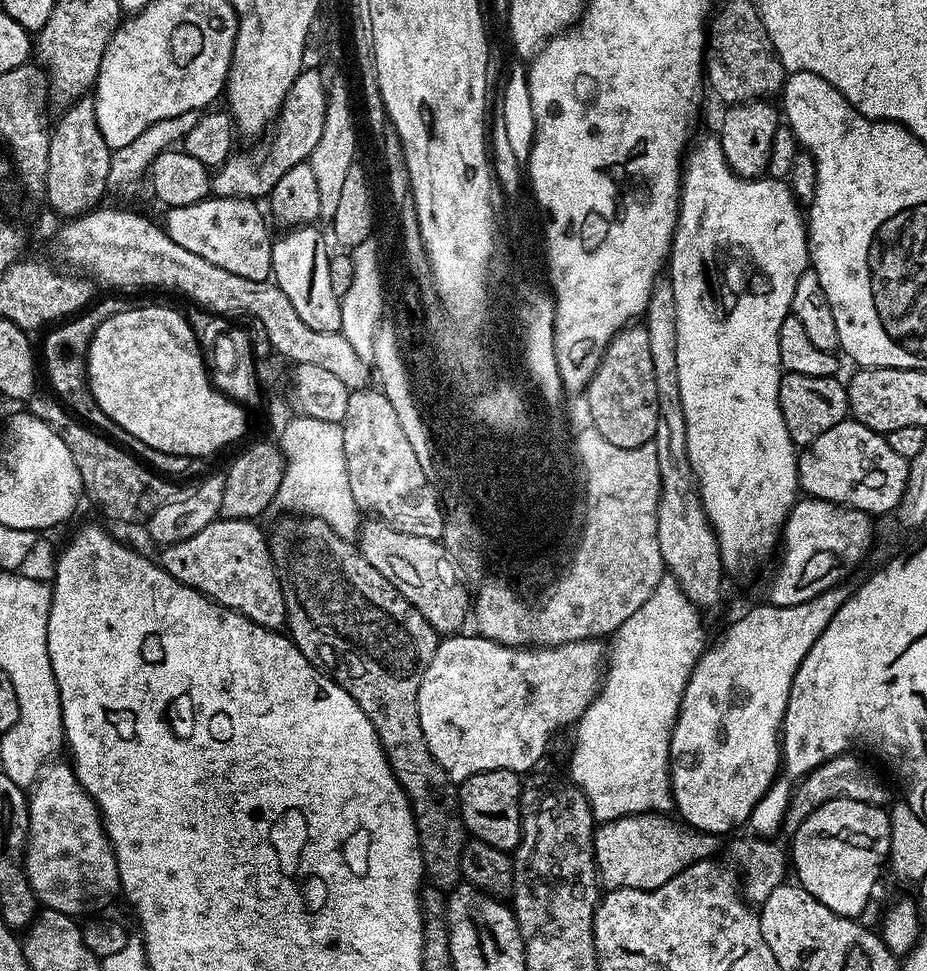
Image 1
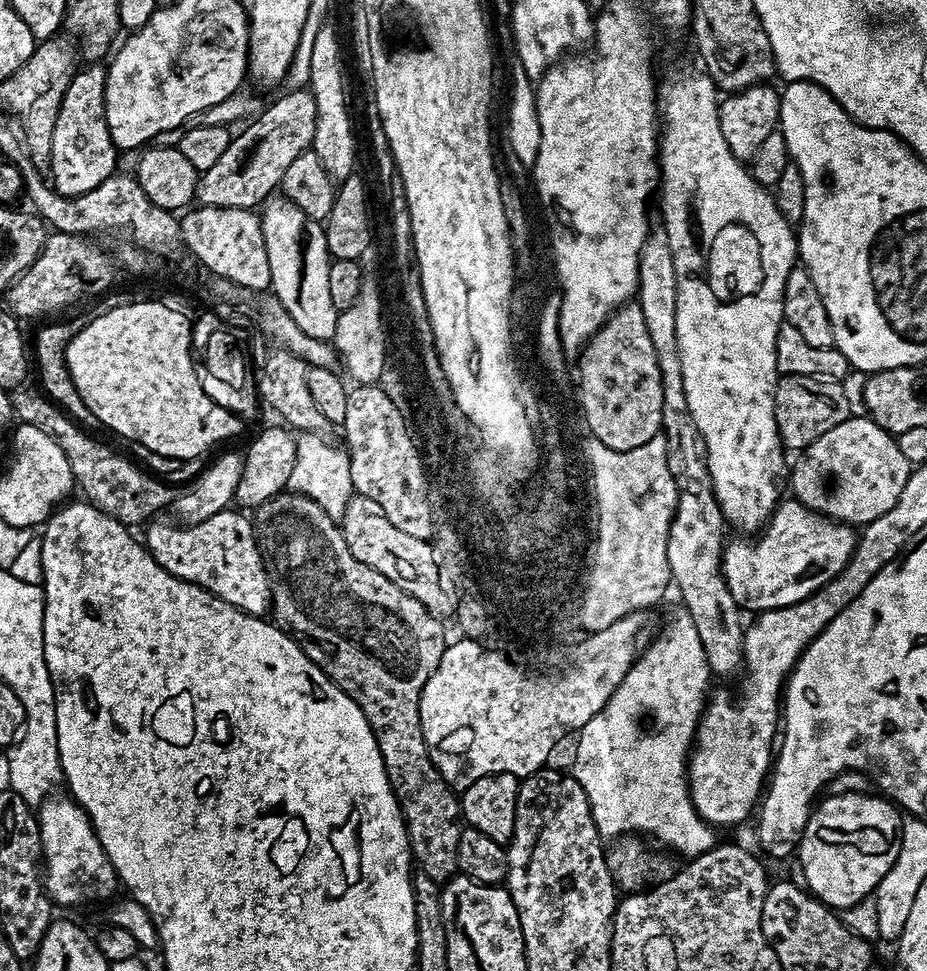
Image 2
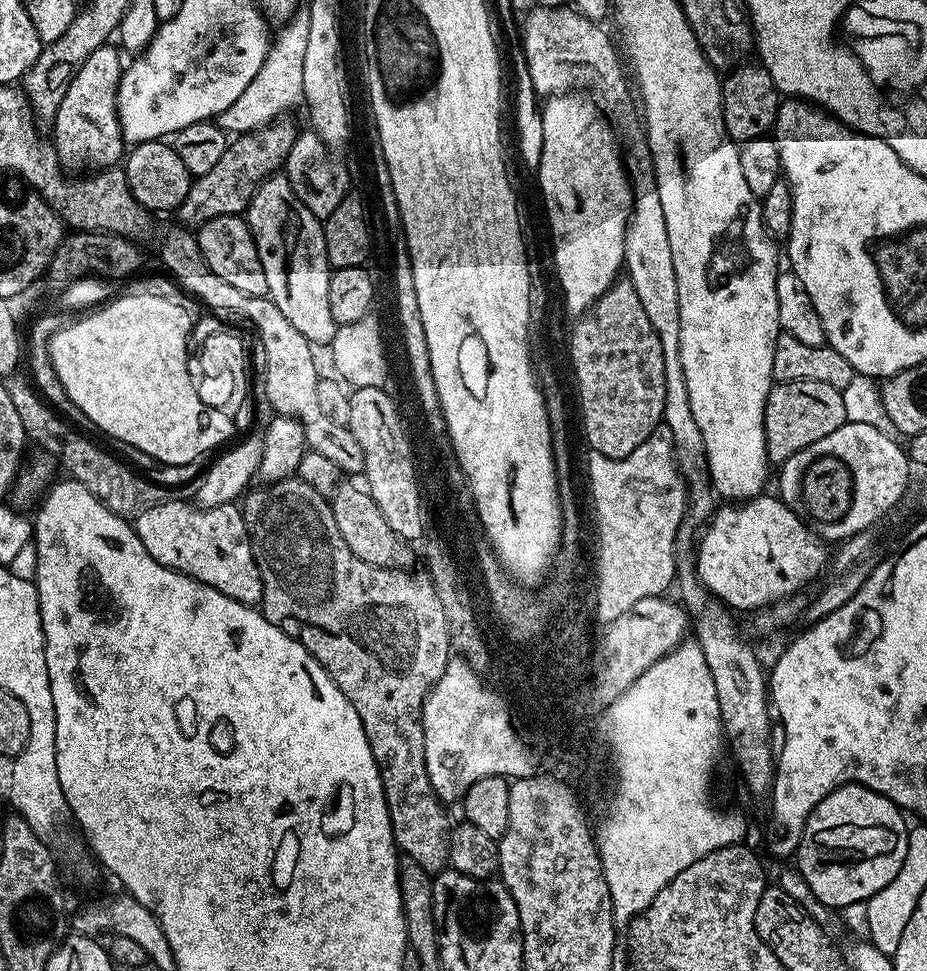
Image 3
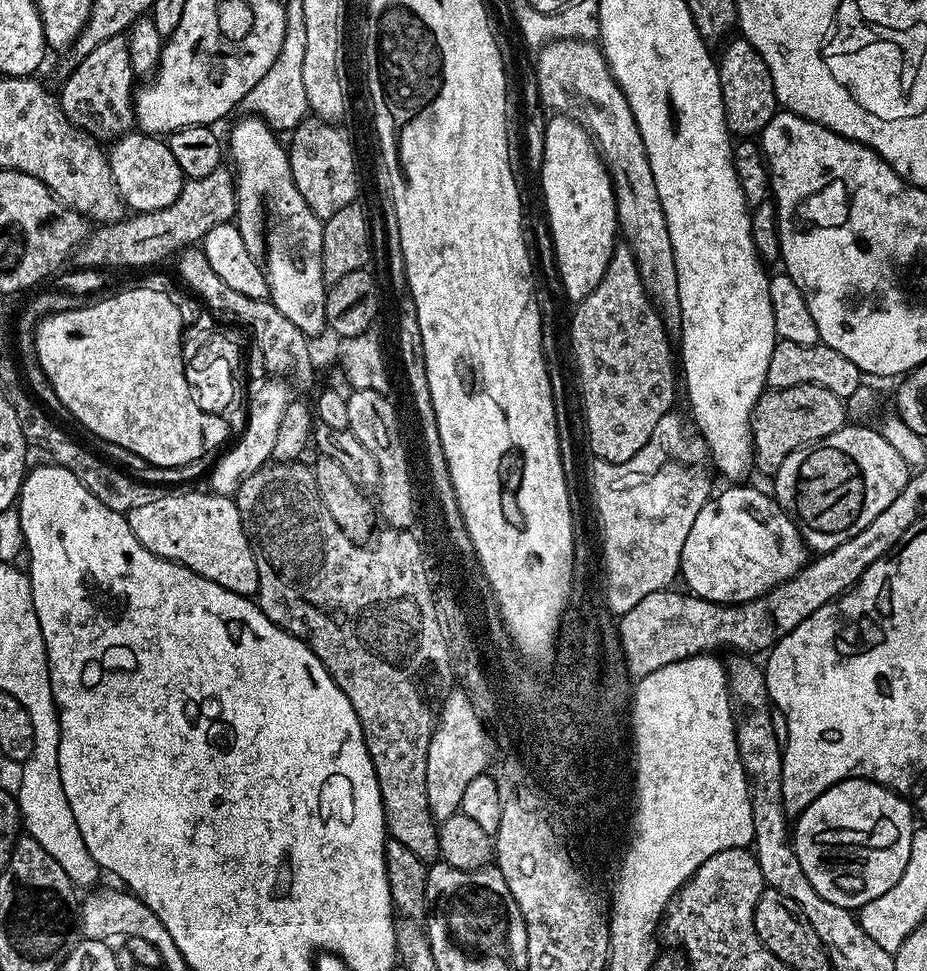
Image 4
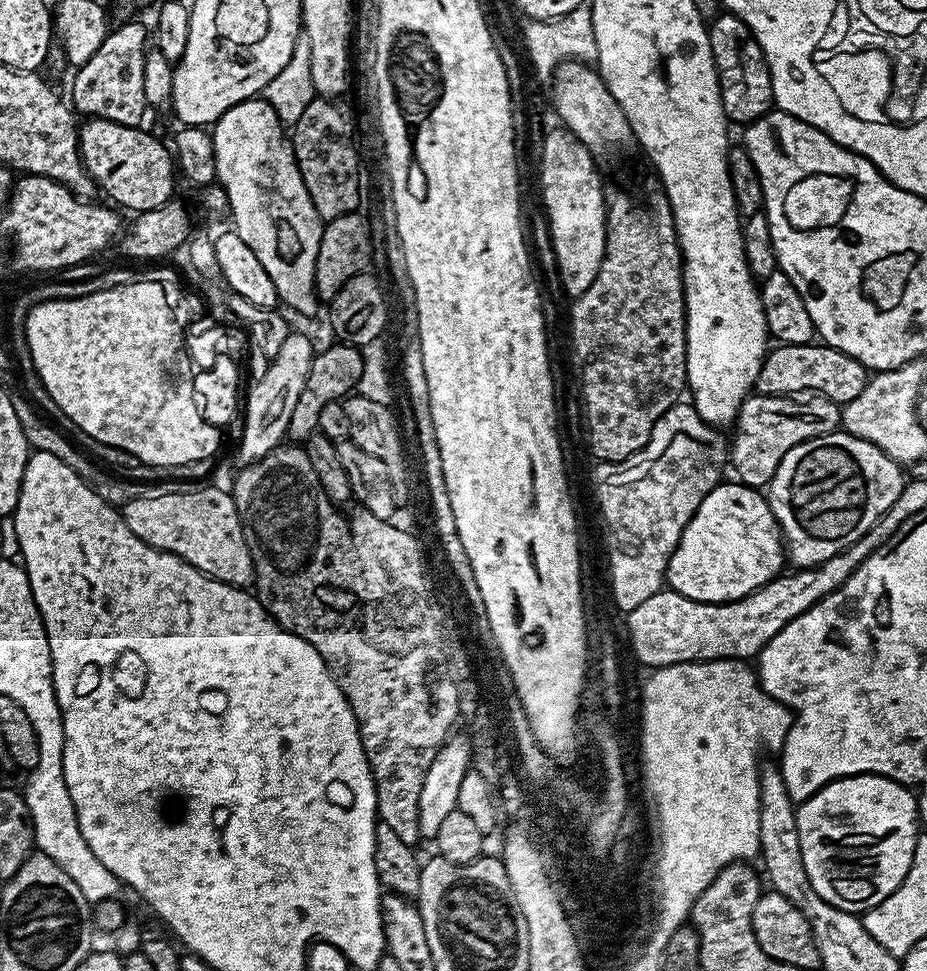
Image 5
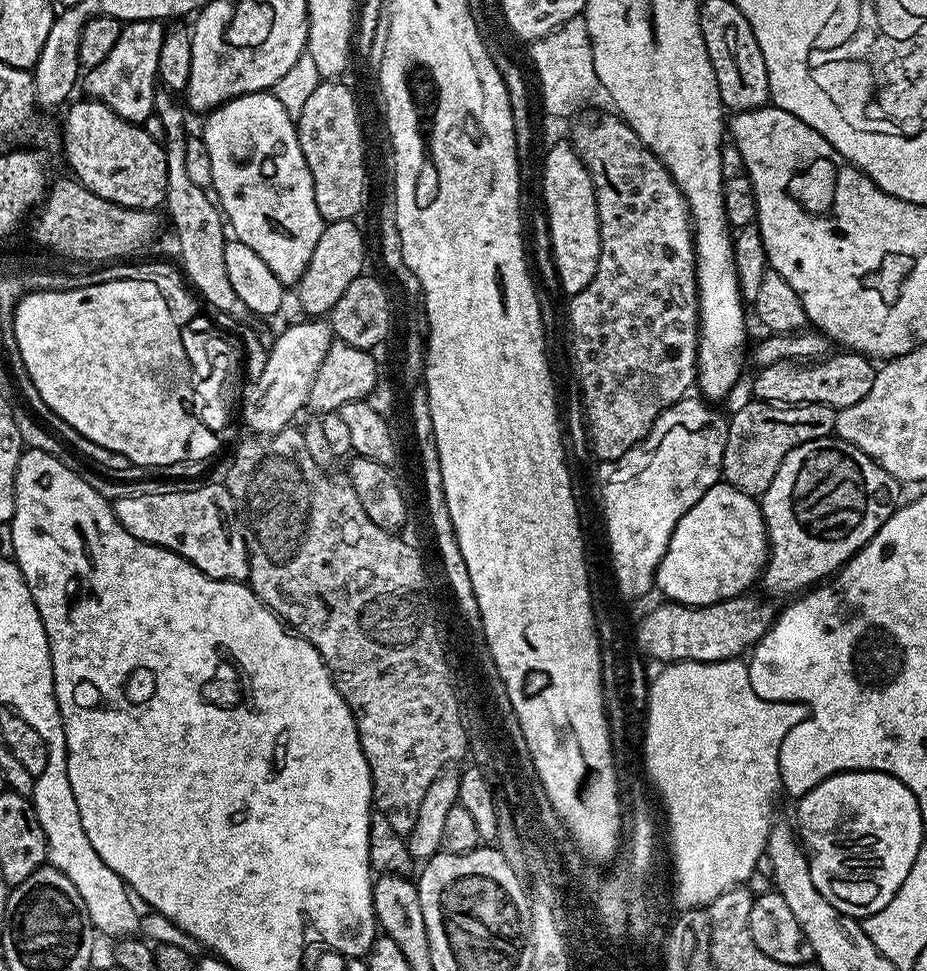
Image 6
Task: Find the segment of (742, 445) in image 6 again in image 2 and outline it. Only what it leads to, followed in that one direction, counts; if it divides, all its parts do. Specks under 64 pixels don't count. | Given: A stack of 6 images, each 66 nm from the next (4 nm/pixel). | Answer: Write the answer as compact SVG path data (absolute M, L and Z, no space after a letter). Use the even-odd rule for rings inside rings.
M780 376L772 397L780 442L788 450L802 450L810 446L818 438L822 438L826 430L834 430L834 426L849 418L850 407L842 384L825 380L823 376Z

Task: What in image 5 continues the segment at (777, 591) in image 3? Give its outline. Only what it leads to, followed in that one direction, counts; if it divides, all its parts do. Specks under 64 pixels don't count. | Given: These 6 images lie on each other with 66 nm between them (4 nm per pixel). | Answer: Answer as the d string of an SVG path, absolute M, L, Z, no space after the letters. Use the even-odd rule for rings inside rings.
M721 482L716 485L698 506L690 518L682 538L668 563L666 584L671 591L698 602L725 604L731 600L746 598L754 590L766 586L786 568L786 545L780 534L780 523L768 505L768 497L763 491L748 488L739 482Z

